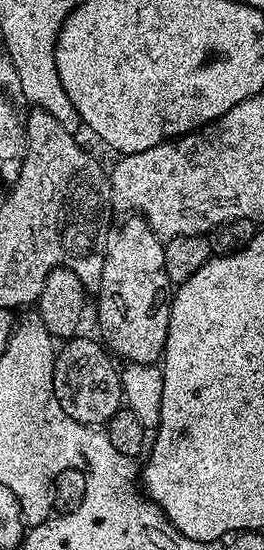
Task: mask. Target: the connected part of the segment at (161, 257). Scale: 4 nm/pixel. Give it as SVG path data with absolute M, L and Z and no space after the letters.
M129 215L126 221L121 221L117 225L117 229L110 228L108 230L107 236L103 241L103 252L105 258L103 259L103 271L101 272L101 287L96 290L95 297L97 297L97 321L101 324L101 333L100 336L103 338L104 344L108 346L110 350L118 358L128 359L130 362L138 361L144 365L151 365L162 360L164 351L165 351L165 340L169 334L169 307L170 302L167 300L167 293L165 297L165 285L170 284L169 276L165 273L165 247L162 241L162 238L158 233L149 226L148 221L140 215Z

